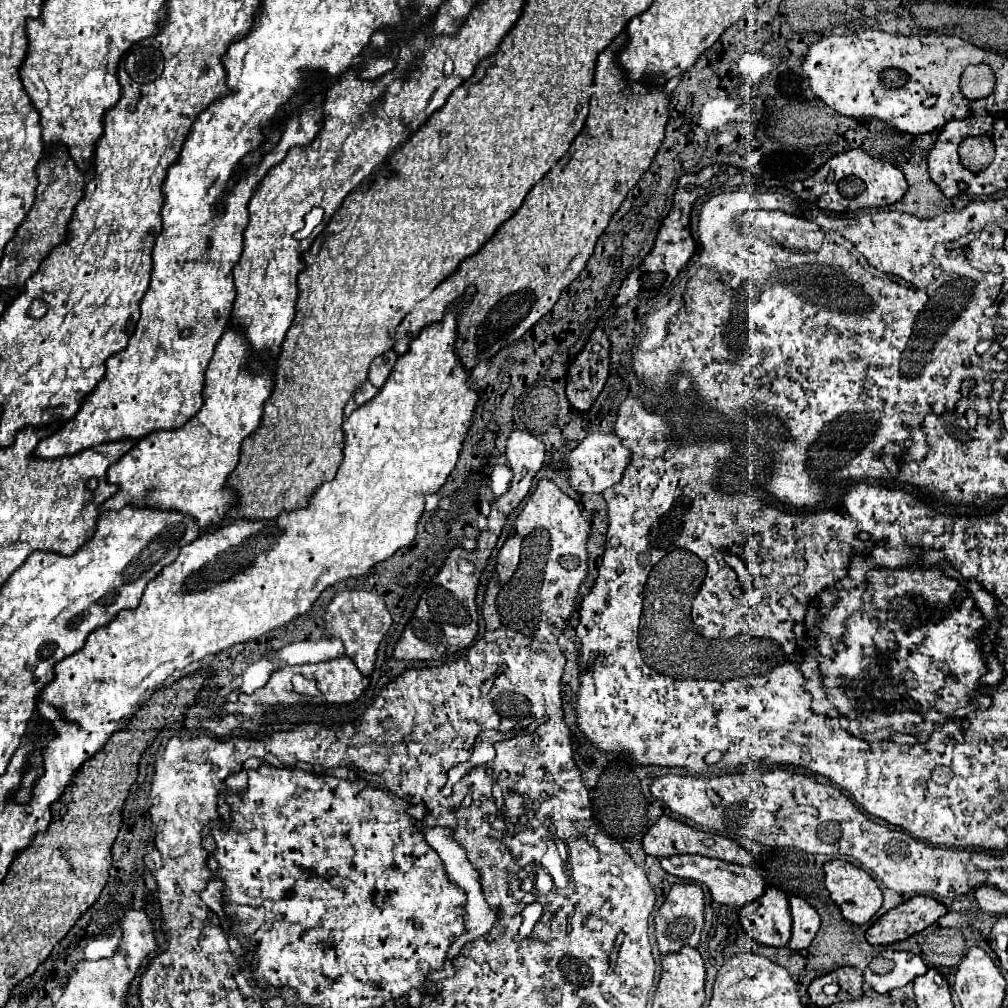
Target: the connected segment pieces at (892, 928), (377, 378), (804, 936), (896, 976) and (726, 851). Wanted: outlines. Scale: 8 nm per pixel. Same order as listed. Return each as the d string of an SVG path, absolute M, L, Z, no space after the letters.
M912 897L884 913L866 931L866 939L872 945L890 945L894 941L902 941L932 925L938 917L946 915L946 911L948 909L932 897Z
M386 351L382 355L378 355L372 363L370 363L370 369L368 369L368 381L374 385L374 387L382 387L394 367L394 361L396 361L396 353L394 351Z
M790 897L790 913L792 913L794 925L792 925L792 939L790 939L788 947L806 949L820 927L820 917L818 917L816 909L810 907L800 897Z
M884 949L884 951L878 951L880 957L886 957L890 961L894 961L894 967L892 971L888 973L874 973L868 965L864 967L864 981L878 993L888 993L892 989L898 989L898 987L904 987L908 985L910 981L914 981L918 975L924 975L928 971L926 963L910 953L910 951L890 951L890 949Z
M662 815L644 835L642 839L642 847L648 855L654 857L672 857L672 855L682 855L682 853L694 853L694 855L706 855L706 857L718 857L730 863L740 863L740 865L754 865L754 855L748 853L740 843L736 843L734 839L728 839L724 835L716 835L710 831L700 831L694 829L682 821L676 821L668 815Z

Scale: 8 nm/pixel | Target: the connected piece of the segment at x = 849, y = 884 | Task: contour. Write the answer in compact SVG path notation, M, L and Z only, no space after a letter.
M832 859L824 863L824 875L826 889L840 907L844 919L862 925L882 907L882 891L864 869L844 859Z

